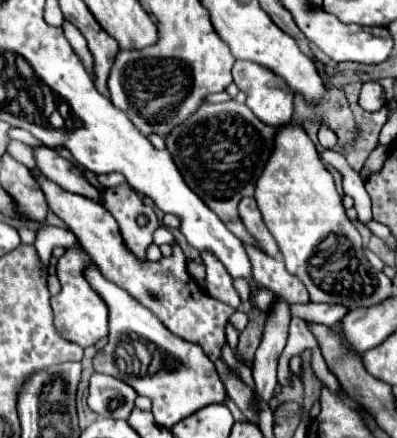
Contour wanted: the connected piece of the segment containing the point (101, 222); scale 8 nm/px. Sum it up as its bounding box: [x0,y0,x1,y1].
[36,177,234,361]

